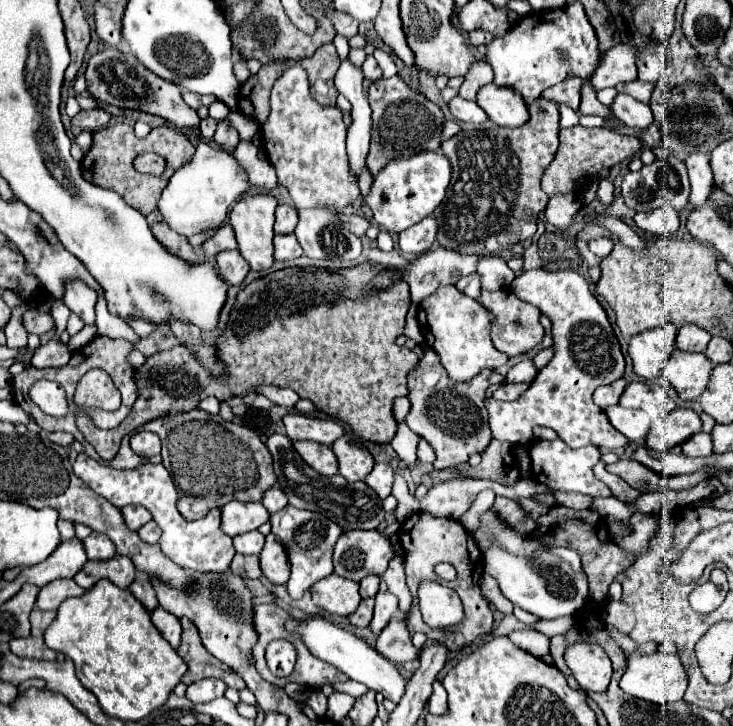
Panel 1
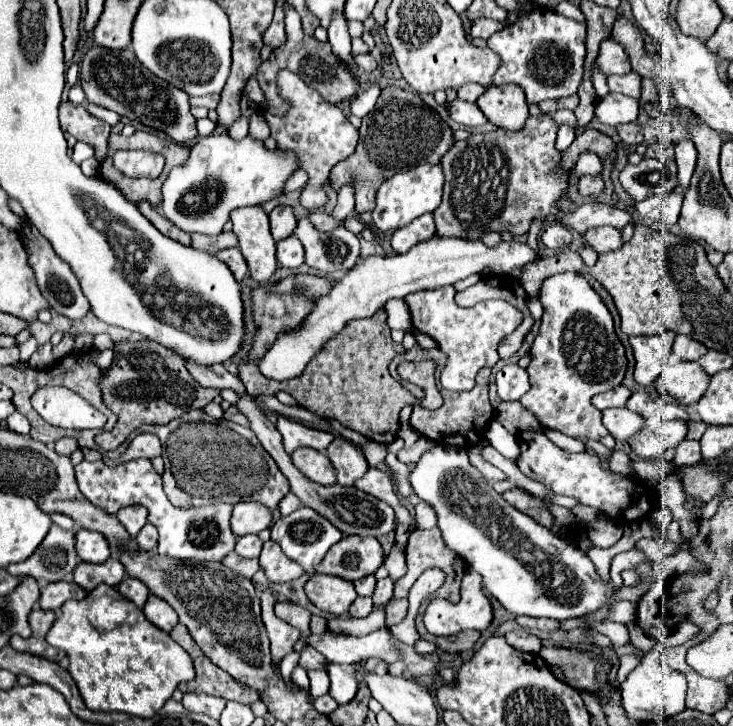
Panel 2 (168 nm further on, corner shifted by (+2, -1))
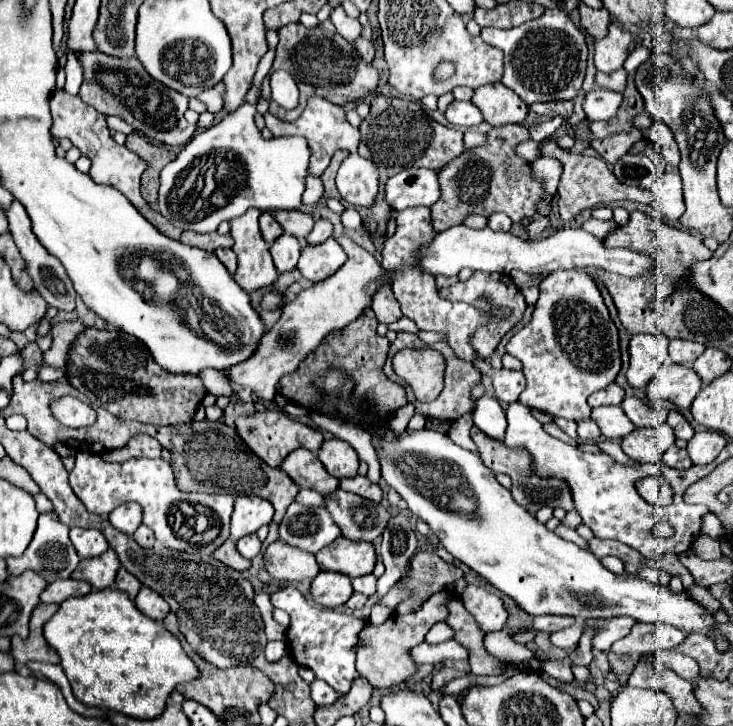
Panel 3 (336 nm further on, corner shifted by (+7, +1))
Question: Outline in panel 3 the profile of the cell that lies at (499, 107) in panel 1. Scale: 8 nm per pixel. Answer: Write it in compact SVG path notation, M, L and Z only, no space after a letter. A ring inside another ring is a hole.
M501 83L483 85L475 89L471 101L479 107L485 121L493 127L521 123L529 111L529 107L519 99L519 95L515 95L515 91L503 87Z

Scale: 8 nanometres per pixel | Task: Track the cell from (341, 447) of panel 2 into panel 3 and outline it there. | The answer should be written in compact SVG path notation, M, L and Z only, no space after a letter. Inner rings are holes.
M341 439L325 441L319 449L319 459L325 465L325 469L337 479L357 475L359 457L347 441L341 441Z

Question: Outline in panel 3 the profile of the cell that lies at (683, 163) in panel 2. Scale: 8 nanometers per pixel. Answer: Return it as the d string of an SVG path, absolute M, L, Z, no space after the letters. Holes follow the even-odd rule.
M653 119L653 125L645 131L645 137L651 141L653 149L659 149L661 157L667 161L669 167L673 167L673 169L679 167L679 159L681 159L679 147L677 147L677 143L673 139L671 129L663 121Z

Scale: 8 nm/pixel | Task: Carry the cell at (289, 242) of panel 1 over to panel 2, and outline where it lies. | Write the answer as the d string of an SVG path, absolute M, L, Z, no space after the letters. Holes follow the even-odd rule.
M290 235L288 239L282 239L276 243L278 251L276 251L276 257L278 257L278 263L282 267L290 267L290 269L296 269L304 263L304 247L300 245L300 239L296 235Z

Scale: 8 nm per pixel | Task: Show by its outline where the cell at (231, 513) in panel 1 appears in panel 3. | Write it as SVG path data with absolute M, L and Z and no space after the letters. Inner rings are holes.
M237 497L235 511L231 515L231 539L237 541L243 535L257 533L259 527L269 525L273 519L273 507L261 497Z

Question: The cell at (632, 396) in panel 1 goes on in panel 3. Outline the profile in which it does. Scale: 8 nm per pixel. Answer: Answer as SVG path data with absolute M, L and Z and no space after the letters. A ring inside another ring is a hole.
M625 397L621 407L627 413L627 417L635 423L635 427L657 427L657 425L661 425L657 411L651 409L647 403L643 403L637 397Z

